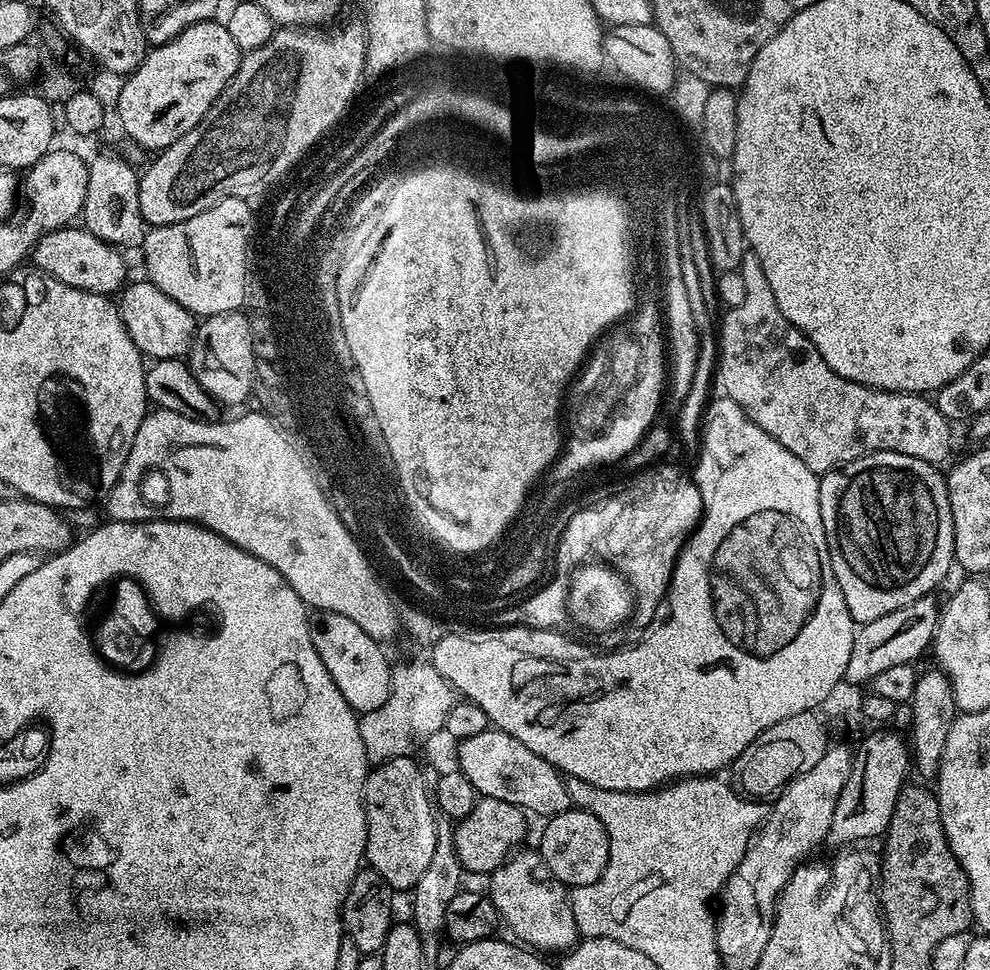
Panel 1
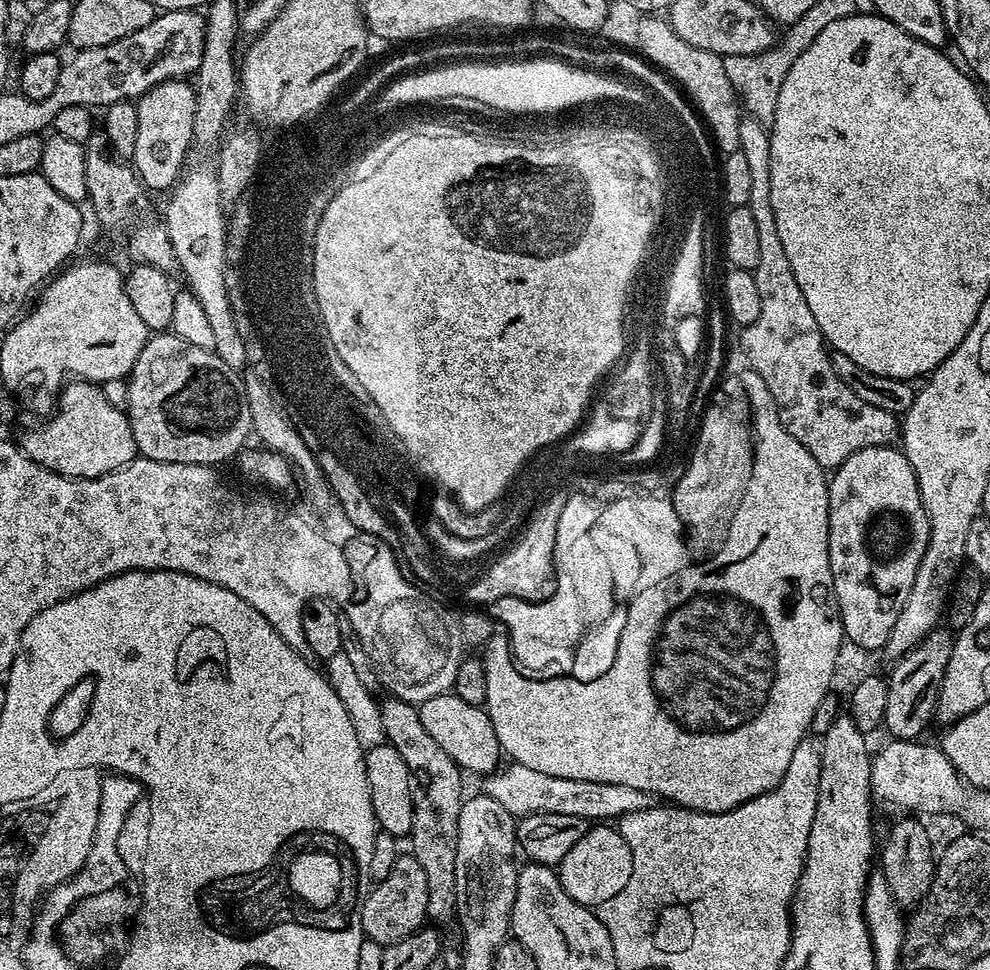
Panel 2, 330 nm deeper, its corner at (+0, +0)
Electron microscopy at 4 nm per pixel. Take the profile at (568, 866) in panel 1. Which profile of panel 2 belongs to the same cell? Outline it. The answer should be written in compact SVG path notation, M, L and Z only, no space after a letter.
M604 822L589 827L582 838L566 850L566 858L558 865L558 875L566 894L570 894L574 902L593 910L626 887L626 882L630 882L630 870L634 870L634 862L626 838L622 838L619 827Z

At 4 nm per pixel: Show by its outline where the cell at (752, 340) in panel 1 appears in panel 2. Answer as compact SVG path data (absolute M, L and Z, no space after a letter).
M751 118L741 119L738 126L738 151L746 156L751 171L751 191L746 205L750 214L754 214L754 223L758 226L758 266L754 270L758 282L758 294L762 298L762 310L754 322L743 325L740 336L740 348L748 359L747 367L757 372L766 382L770 394L774 398L776 408L780 412L780 425L787 430L791 439L802 442L806 450L810 450L813 461L821 469L835 470L839 464L846 462L850 454L863 448L886 448L897 443L902 428L898 418L886 410L878 410L878 406L870 406L838 374L832 369L832 357L829 345L818 330L818 322L814 322L814 314L810 314L810 306L806 306L806 298L802 298L802 286L794 279L794 270L790 270L790 261L786 258L786 249L778 239L778 225L774 222L774 210L770 206L770 132Z

